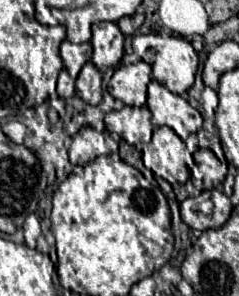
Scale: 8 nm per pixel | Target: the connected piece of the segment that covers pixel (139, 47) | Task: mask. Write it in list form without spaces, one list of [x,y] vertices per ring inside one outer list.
[[[139,34],[133,38],[133,52],[151,66],[153,78],[163,84],[173,94],[183,94],[193,86],[193,78],[197,72],[197,52],[193,46],[179,36],[161,36],[161,34]]]

